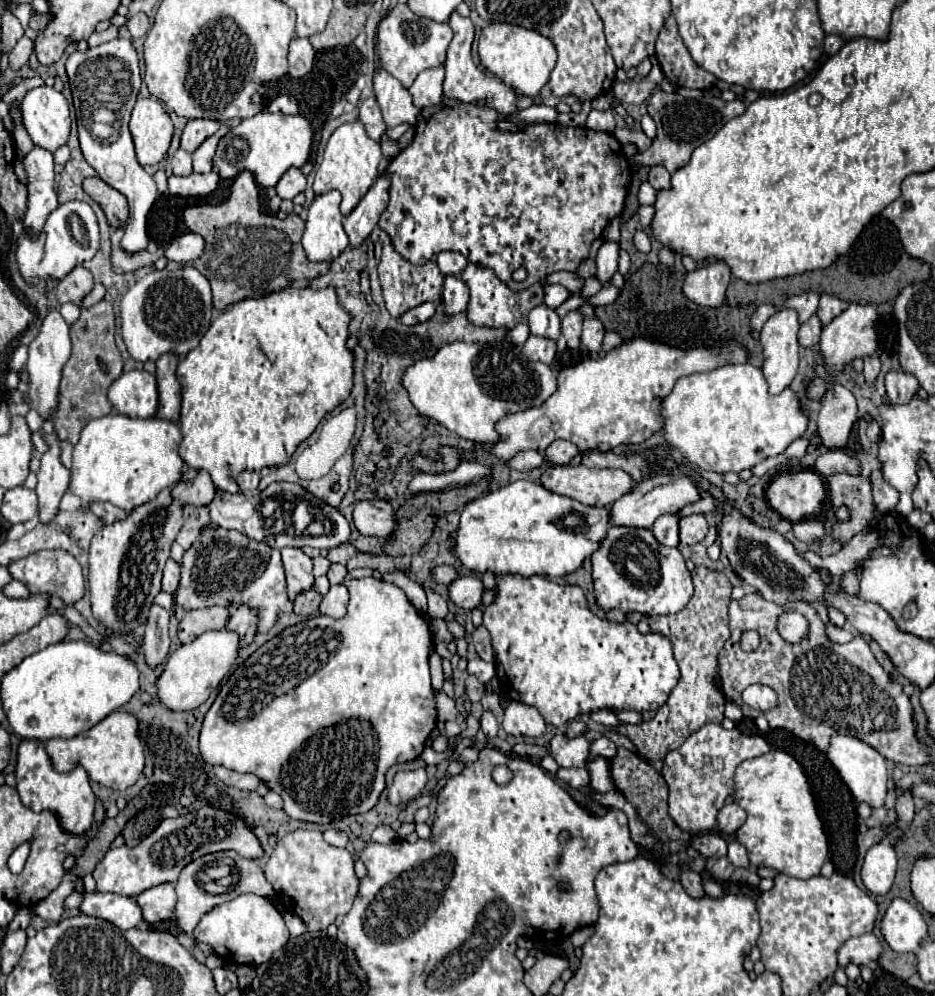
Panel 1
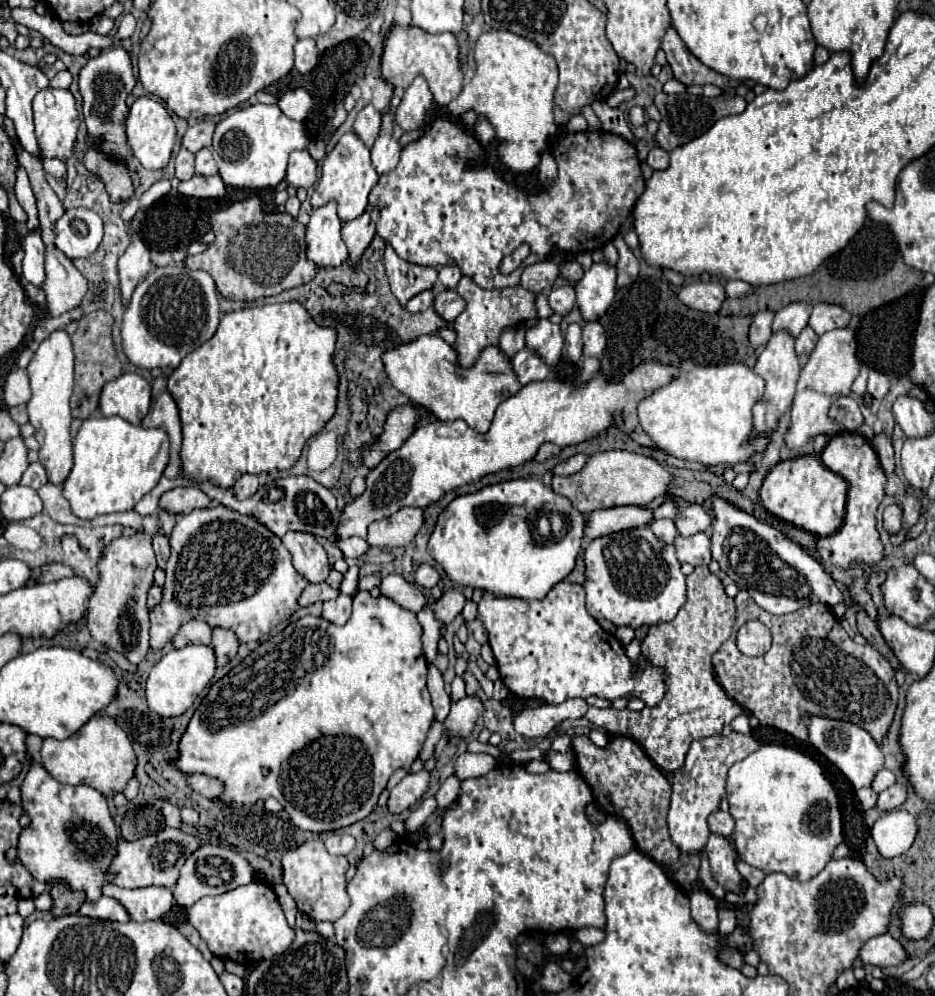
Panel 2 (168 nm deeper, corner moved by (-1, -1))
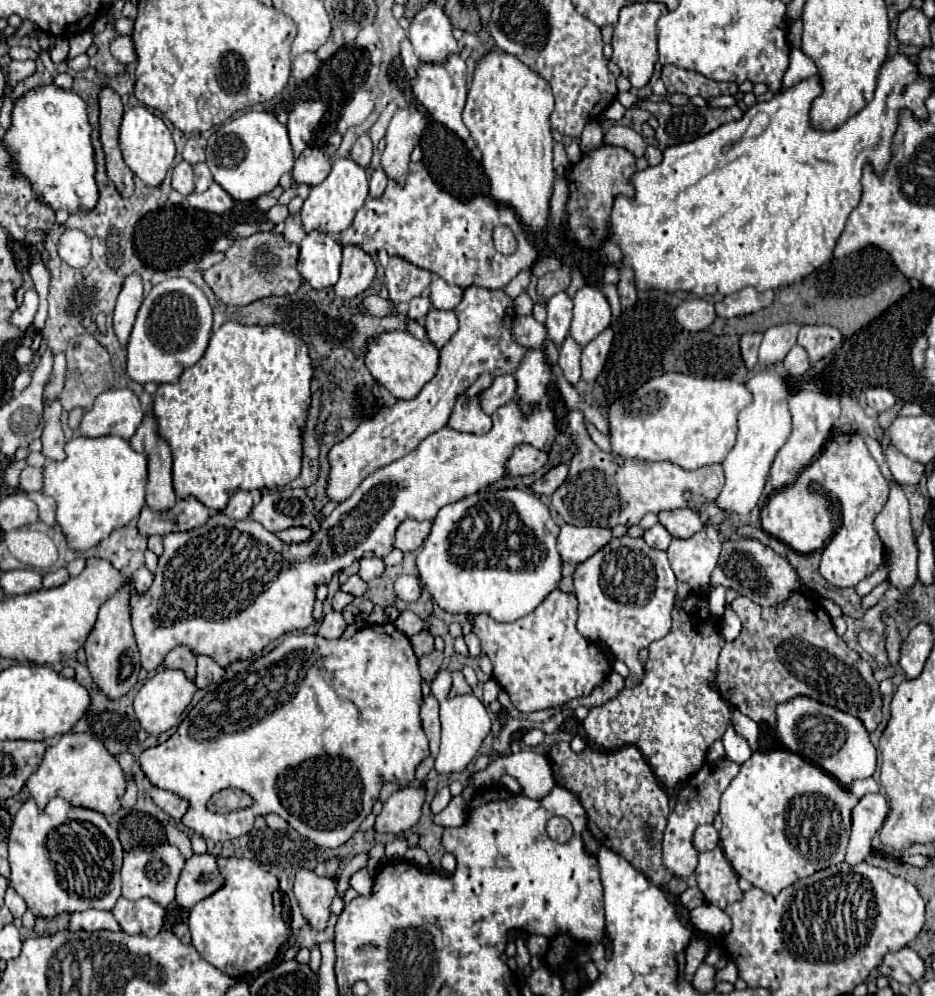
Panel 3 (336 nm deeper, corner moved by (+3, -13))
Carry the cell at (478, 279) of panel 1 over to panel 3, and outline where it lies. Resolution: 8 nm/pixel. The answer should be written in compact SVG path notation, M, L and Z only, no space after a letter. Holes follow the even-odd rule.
M468 287L464 289L464 297L454 311L458 315L460 329L440 349L440 367L436 377L426 383L426 387L414 399L396 401L390 407L382 407L374 417L362 421L350 437L330 449L328 459L332 469L328 497L332 501L346 501L362 479L372 475L376 469L408 455L422 439L446 427L456 397L466 393L480 373L504 375L518 369L518 363L528 349L518 347L518 343L512 339L512 321L516 317L514 299L510 299L502 289L486 291L482 287Z

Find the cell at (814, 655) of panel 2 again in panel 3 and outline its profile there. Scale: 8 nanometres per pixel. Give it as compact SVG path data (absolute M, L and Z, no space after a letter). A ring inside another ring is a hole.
M794 595L790 603L772 609L772 607L758 607L756 603L750 603L750 599L746 597L736 597L730 605L742 621L742 631L732 643L724 645L718 659L716 685L724 701L728 701L734 709L754 719L756 723L766 723L772 729L776 727L776 707L780 703L794 699L794 695L816 699L822 705L830 705L858 717L868 733L872 733L880 725L882 693L878 689L878 681L874 679L872 667L854 649L850 649L840 635L836 635L828 613L824 611L818 599L806 595Z

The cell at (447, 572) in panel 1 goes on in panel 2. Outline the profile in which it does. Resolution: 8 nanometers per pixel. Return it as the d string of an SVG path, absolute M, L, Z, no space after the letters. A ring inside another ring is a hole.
M420 565L420 567L416 569L416 573L414 573L414 579L416 579L416 583L418 583L420 587L430 589L430 587L434 587L434 585L438 583L440 575L438 575L438 571L436 571L432 565Z

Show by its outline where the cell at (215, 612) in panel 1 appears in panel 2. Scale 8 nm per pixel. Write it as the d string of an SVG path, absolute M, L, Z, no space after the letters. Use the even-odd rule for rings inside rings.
M188 621L174 637L174 647L182 649L190 643L194 645L210 645L210 637L212 637L212 629L204 623L204 621Z

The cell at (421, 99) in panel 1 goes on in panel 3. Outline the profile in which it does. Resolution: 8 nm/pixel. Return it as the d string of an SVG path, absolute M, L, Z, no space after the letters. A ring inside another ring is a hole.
M412 105L394 113L386 131L386 149L382 153L382 169L390 179L404 183L410 153L420 143L424 127L424 115Z

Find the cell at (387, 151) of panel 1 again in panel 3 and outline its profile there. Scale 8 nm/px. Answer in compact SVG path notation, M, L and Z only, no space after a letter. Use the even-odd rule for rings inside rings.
M382 167L374 169L370 175L370 197L382 195L382 191L386 189L386 183L388 183L388 175L384 173L384 169Z

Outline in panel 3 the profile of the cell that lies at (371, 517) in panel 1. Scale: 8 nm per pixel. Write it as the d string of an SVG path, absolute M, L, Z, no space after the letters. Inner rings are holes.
M404 519L404 521L400 523L400 527L396 529L394 547L400 549L402 553L416 551L416 549L424 543L424 537L430 533L430 527L432 527L432 521Z

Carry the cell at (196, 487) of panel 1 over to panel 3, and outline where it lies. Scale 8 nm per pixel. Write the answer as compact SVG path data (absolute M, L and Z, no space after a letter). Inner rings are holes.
M196 497L178 499L176 505L168 511L152 511L144 507L138 519L138 529L142 535L166 535L172 531L190 531L200 527L210 517L206 505L202 505Z

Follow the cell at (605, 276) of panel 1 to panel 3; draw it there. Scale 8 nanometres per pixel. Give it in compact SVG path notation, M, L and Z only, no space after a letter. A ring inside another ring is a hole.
M584 285L574 295L574 319L570 335L578 345L586 345L598 333L602 333L612 321L610 305L598 287Z

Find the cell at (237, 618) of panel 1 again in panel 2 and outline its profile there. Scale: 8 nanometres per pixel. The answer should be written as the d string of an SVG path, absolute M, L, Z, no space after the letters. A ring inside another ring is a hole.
M214 629L212 631L212 643L214 655L216 655L216 667L222 669L230 659L236 657L238 653L238 641L236 635L228 629Z

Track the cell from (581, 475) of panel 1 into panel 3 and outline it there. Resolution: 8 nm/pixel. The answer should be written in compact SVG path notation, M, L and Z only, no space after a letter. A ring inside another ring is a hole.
M580 409L570 411L570 431L578 443L578 455L570 461L570 473L566 483L558 487L552 495L552 507L570 525L598 525L598 527L616 527L616 525L634 525L646 513L660 513L678 507L696 507L708 499L716 499L724 487L722 465L700 467L686 471L674 467L672 463L660 461L640 461L626 459L622 465L610 453L600 451L584 425L584 415Z

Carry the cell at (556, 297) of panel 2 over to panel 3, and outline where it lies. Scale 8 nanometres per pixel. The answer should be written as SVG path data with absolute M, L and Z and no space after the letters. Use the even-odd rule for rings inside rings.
M558 293L548 301L546 309L548 309L548 319L546 319L548 337L560 347L570 331L572 299L566 293Z

